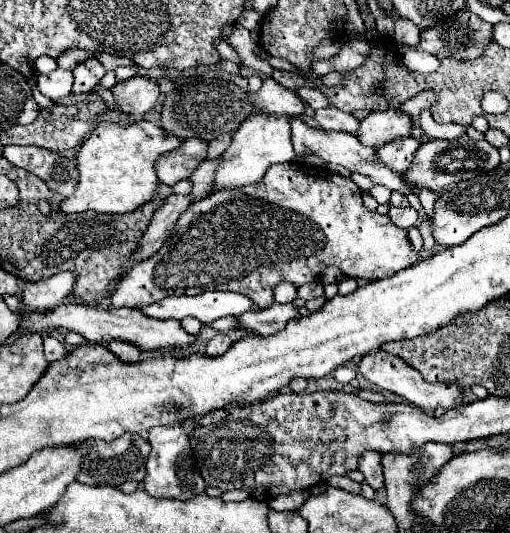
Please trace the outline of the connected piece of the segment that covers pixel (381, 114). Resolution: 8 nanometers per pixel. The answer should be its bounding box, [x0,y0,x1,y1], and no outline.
[357,109,413,147]

